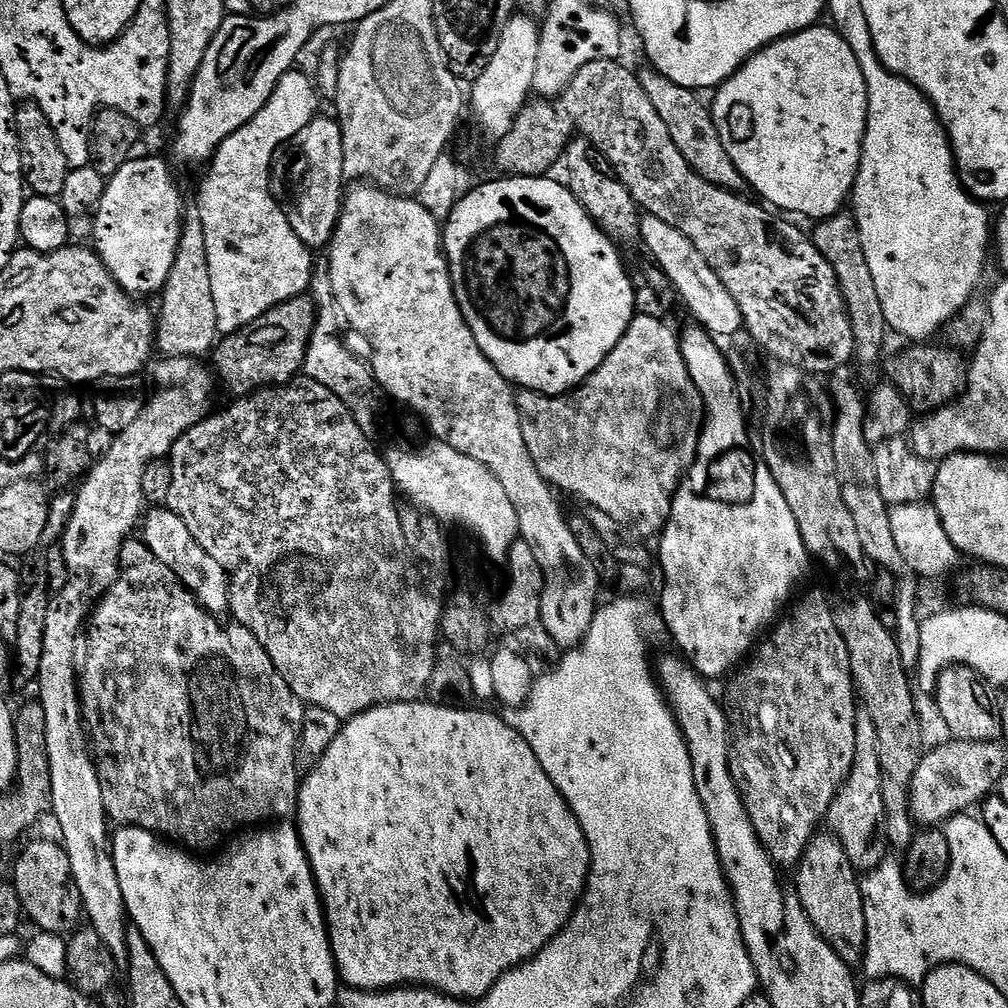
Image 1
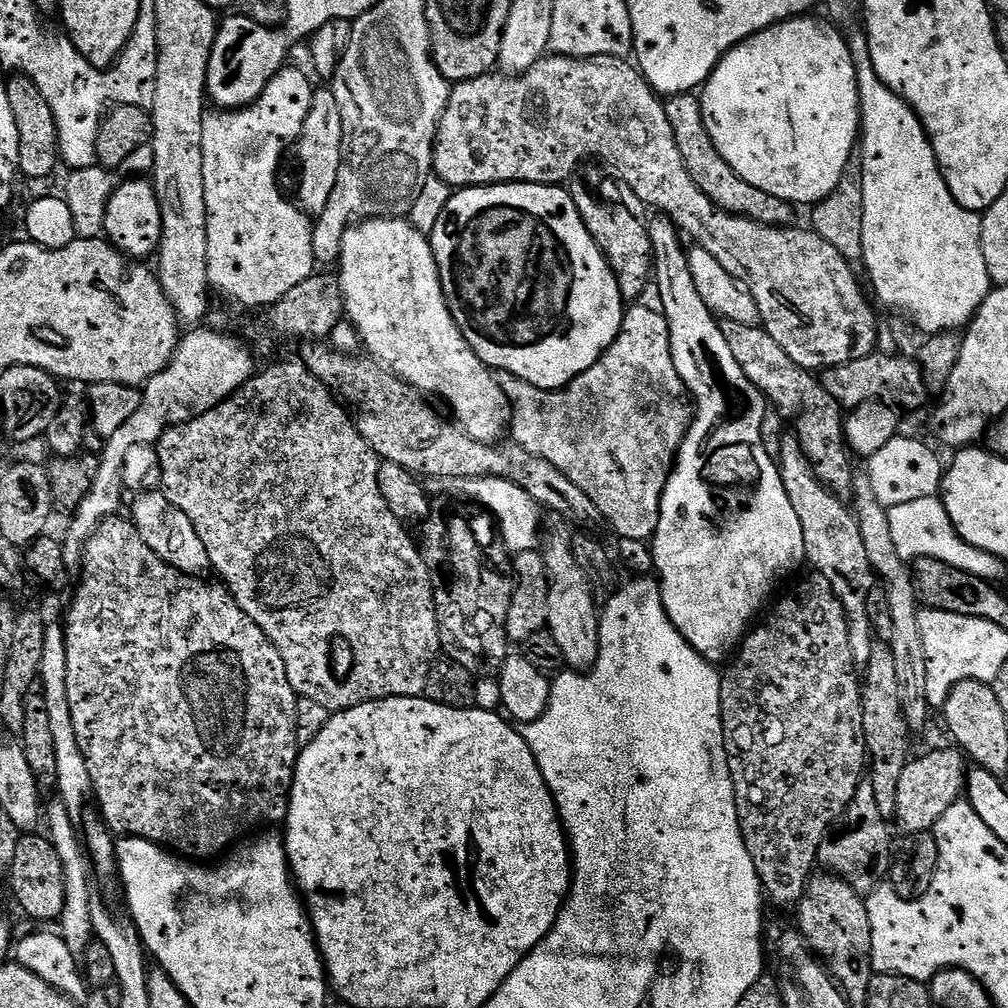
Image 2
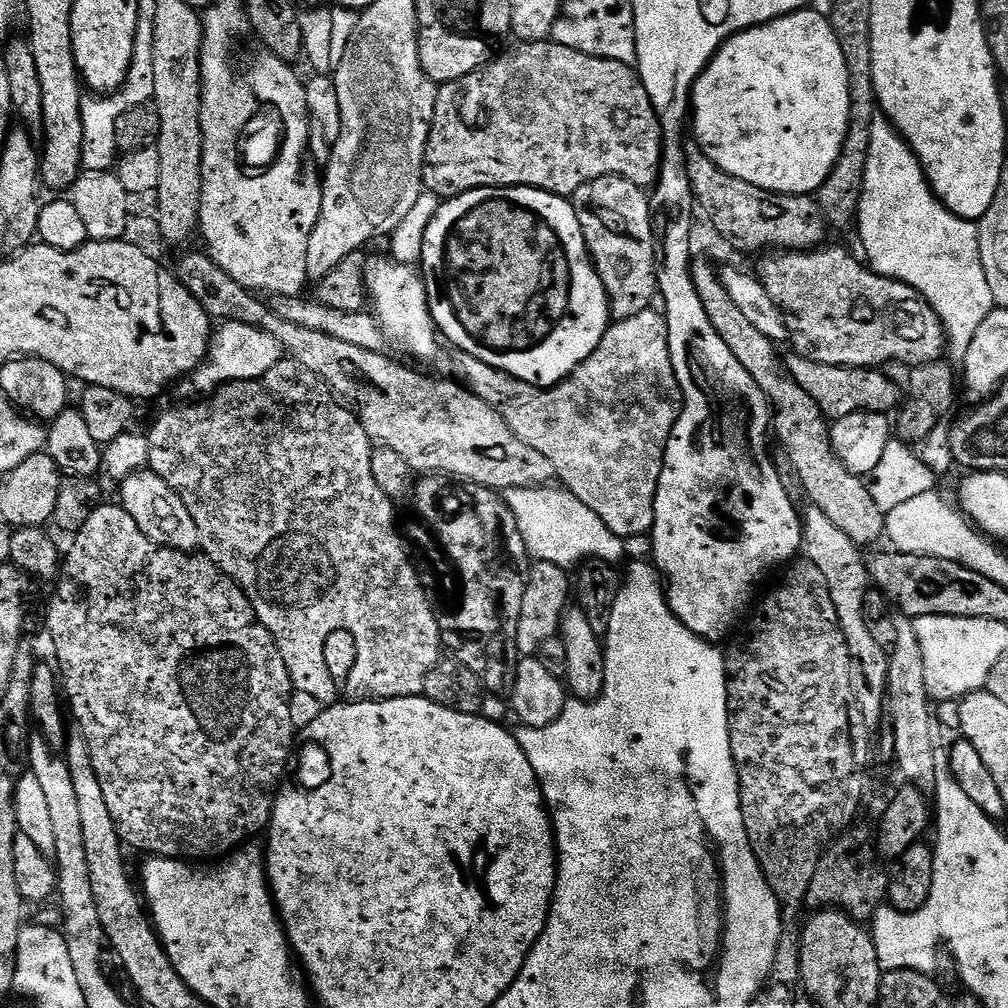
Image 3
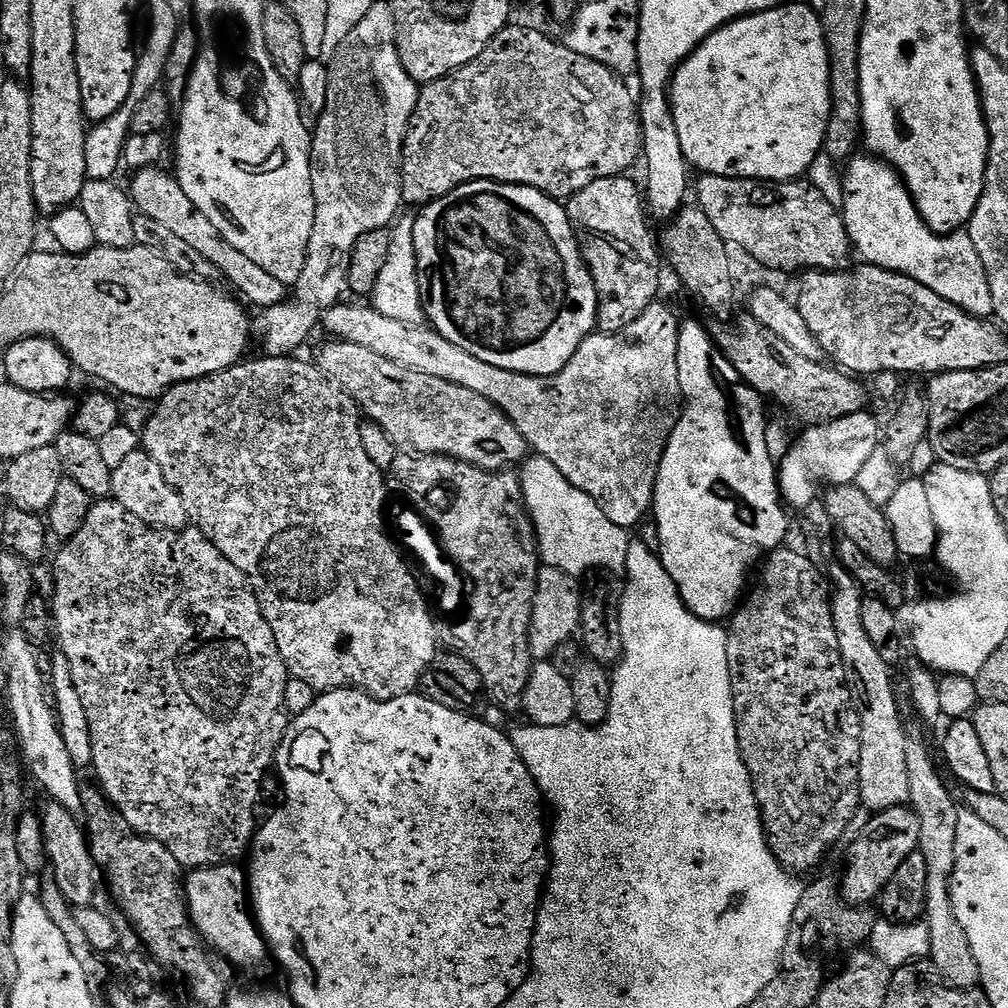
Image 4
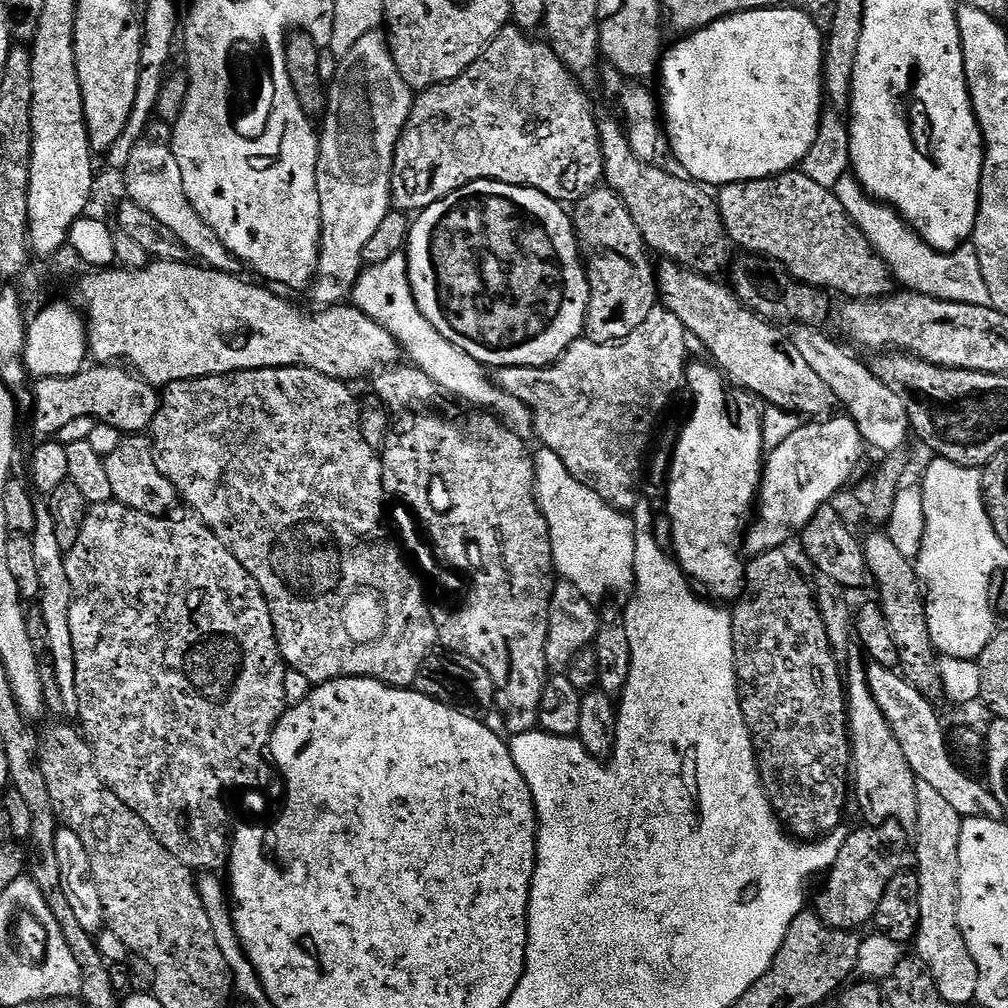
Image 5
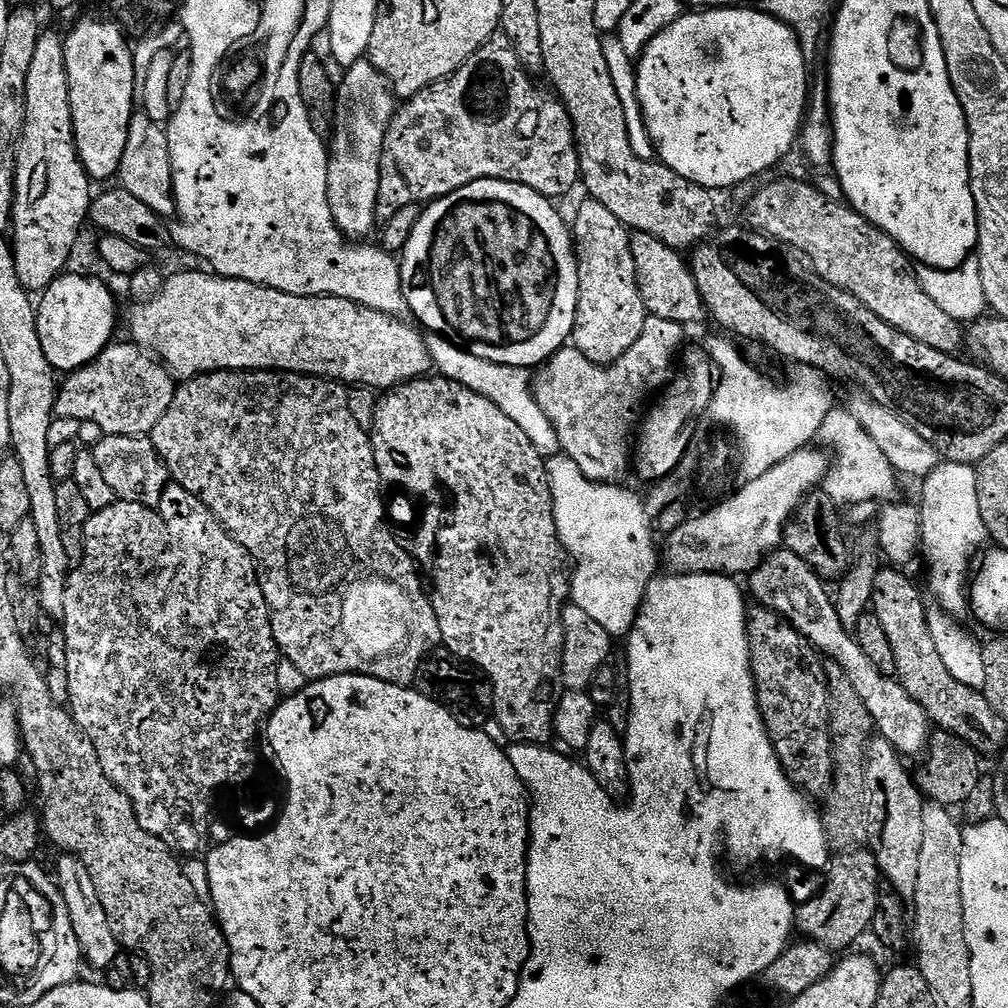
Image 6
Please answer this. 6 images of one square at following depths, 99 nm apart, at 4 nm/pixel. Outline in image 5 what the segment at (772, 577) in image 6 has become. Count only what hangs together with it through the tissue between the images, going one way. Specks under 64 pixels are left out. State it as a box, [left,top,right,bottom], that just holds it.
[867,663,1006,820]

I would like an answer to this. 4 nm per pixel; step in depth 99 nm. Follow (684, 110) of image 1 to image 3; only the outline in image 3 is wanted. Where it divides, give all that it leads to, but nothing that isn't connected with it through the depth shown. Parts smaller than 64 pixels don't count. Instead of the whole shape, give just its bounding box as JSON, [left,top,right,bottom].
[686,142,826,253]

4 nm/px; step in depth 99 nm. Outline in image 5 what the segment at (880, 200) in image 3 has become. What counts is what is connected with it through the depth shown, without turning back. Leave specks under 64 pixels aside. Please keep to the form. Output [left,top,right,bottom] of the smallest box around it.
[834,174,991,305]

